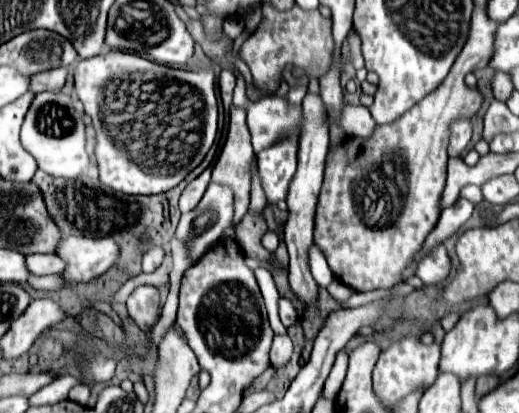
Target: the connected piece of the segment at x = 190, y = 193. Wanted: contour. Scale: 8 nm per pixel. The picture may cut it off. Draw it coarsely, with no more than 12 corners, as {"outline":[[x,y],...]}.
{"outline":[[210,169],[186,185],[180,211],[192,211],[210,183]]}

